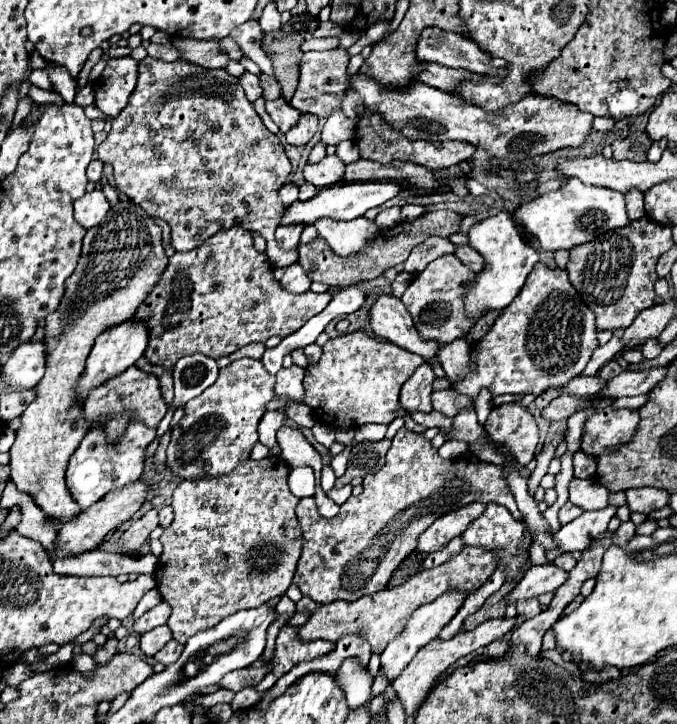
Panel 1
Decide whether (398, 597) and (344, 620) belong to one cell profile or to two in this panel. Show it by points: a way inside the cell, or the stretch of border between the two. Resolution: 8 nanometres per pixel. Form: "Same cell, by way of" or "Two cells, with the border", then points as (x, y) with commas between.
Same cell, by way of (352, 615)

